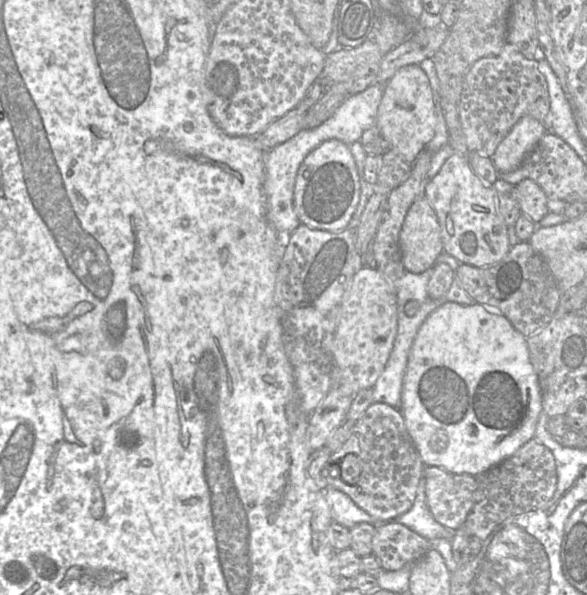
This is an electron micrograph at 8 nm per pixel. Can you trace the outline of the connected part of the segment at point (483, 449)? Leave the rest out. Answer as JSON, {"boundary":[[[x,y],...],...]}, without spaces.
{"boundary":[[[446,302],[426,318],[418,330],[409,354],[400,408],[406,429],[425,466],[437,466],[453,474],[477,476],[512,456],[523,444],[534,438],[542,403],[538,378],[530,361],[526,339],[506,317],[487,312],[479,303],[460,305]]]}

